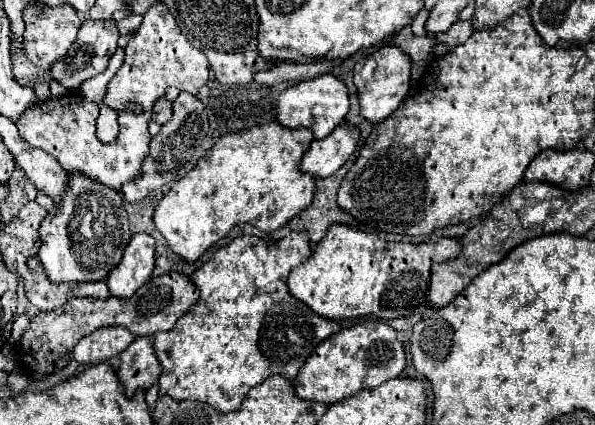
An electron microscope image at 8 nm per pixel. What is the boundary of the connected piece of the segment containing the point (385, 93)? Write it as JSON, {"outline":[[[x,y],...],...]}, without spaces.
{"outline":[[[383,46],[379,50],[375,50],[375,54],[371,54],[355,65],[353,82],[355,82],[357,94],[359,94],[361,118],[369,120],[371,124],[377,124],[377,122],[387,120],[399,108],[401,100],[409,92],[409,84],[411,84],[409,68],[411,68],[409,56],[403,54],[397,46]]]}

